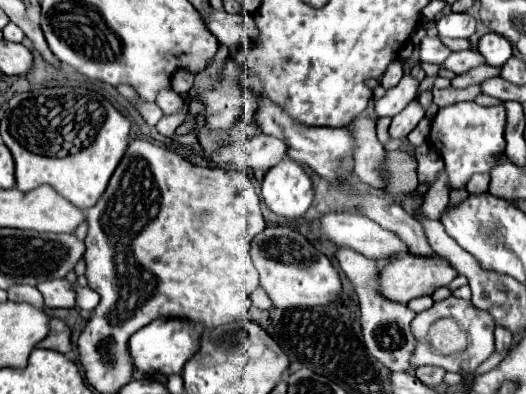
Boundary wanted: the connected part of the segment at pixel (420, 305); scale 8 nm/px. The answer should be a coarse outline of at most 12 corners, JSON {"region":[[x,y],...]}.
{"region":[[422,296],[408,302],[408,307],[420,313],[433,305],[431,296]]}

